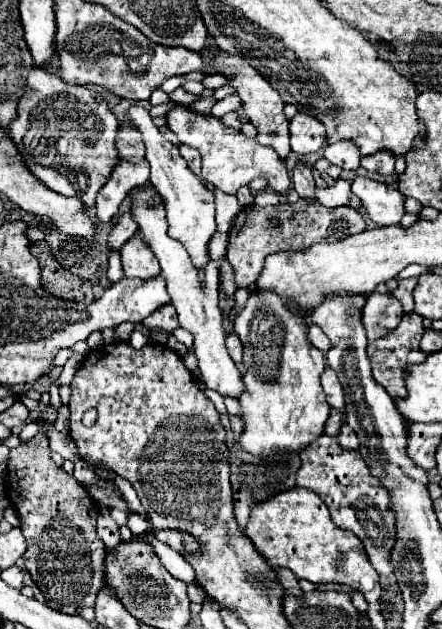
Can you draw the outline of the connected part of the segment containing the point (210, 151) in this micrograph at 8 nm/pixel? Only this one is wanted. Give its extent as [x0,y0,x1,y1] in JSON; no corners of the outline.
[165,105,291,195]

